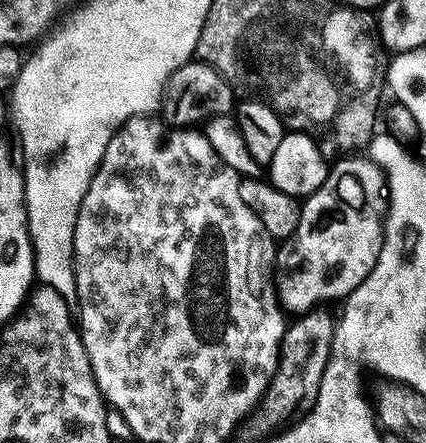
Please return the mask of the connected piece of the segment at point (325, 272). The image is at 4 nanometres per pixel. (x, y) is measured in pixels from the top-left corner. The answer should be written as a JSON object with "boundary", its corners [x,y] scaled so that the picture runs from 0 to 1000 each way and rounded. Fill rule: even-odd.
{"boundary":[[[815,354],[803,363],[789,366],[784,375],[775,379],[763,400],[763,409],[754,418],[754,427],[744,427],[732,436],[732,440],[718,442],[716,456],[709,460],[702,481],[702,506],[692,519],[690,530],[681,540],[671,542],[648,564],[646,571],[646,600],[641,605],[641,646],[650,659],[650,684],[667,704],[681,707],[681,702],[692,702],[690,707],[718,707],[725,702],[742,700],[751,688],[768,688],[775,675],[796,675],[796,679],[812,677],[815,668],[826,666],[838,652],[838,643],[847,643],[847,634],[857,634],[857,625],[876,607],[876,598],[885,589],[890,578],[890,564],[899,560],[899,508],[901,497],[894,492],[894,467],[890,467],[880,456],[892,456],[894,429],[899,422],[899,395],[887,377],[871,366],[869,357],[862,354]]]}

